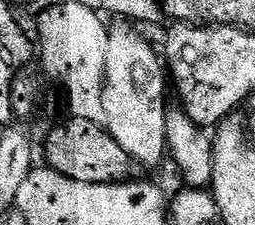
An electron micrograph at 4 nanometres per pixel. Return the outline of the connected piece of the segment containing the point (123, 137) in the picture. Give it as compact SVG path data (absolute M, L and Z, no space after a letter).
M125 21L114 22L109 27L107 41L107 65L105 66L105 88L103 89L104 128L123 145L123 149L133 158L134 164L145 167L157 167L167 159L167 144L165 141L165 87L167 91L167 71L163 66L160 54L153 52L153 47L140 35L136 26Z

